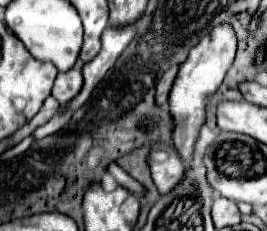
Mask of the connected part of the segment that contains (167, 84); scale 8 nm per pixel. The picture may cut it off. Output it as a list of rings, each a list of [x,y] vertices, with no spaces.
[[[178,66],[170,68],[170,70],[160,78],[160,82],[158,82],[158,86],[156,86],[156,102],[158,102],[158,104],[166,104],[166,102],[168,102],[168,94],[170,94],[170,90],[172,90],[172,82],[176,80],[176,74],[178,74]]]

